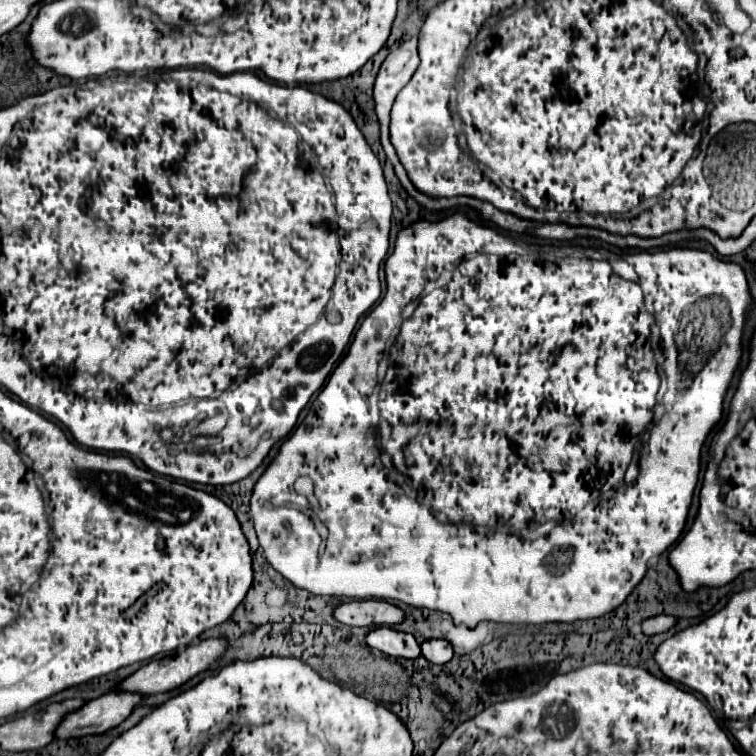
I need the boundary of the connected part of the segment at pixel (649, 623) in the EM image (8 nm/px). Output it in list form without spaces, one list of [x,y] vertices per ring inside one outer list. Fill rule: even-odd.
[[[657,615],[657,617],[651,617],[647,621],[643,621],[643,633],[645,635],[657,635],[657,633],[665,633],[669,631],[679,619],[677,617],[671,617],[671,615]]]

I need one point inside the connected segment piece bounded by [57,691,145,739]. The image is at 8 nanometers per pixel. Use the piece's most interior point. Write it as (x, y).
(105, 712)

